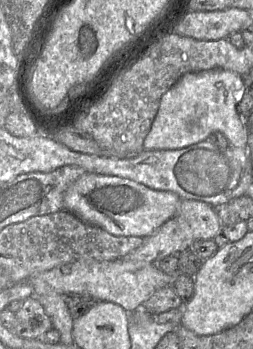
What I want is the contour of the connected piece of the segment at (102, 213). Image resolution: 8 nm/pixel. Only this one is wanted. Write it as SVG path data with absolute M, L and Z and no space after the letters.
M86 172L64 192L63 210L69 210L83 222L97 226L115 236L149 237L177 214L181 198L171 191L151 189L141 183L118 176Z

